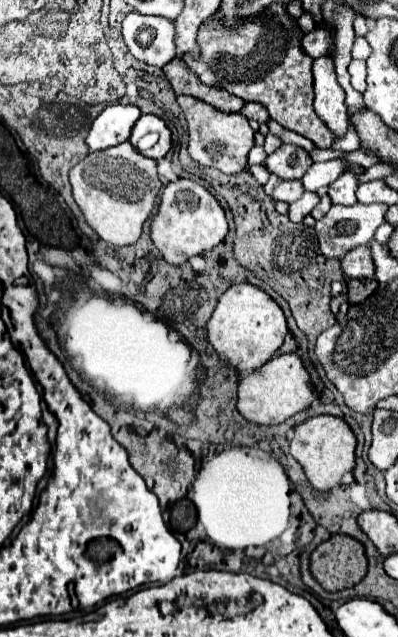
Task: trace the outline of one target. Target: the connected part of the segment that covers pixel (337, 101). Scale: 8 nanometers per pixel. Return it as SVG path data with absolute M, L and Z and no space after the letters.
M324 55L314 59L312 75L314 75L314 109L318 117L324 119L324 123L336 133L336 137L342 137L348 129L348 115L344 105L344 91L336 81L332 57Z

